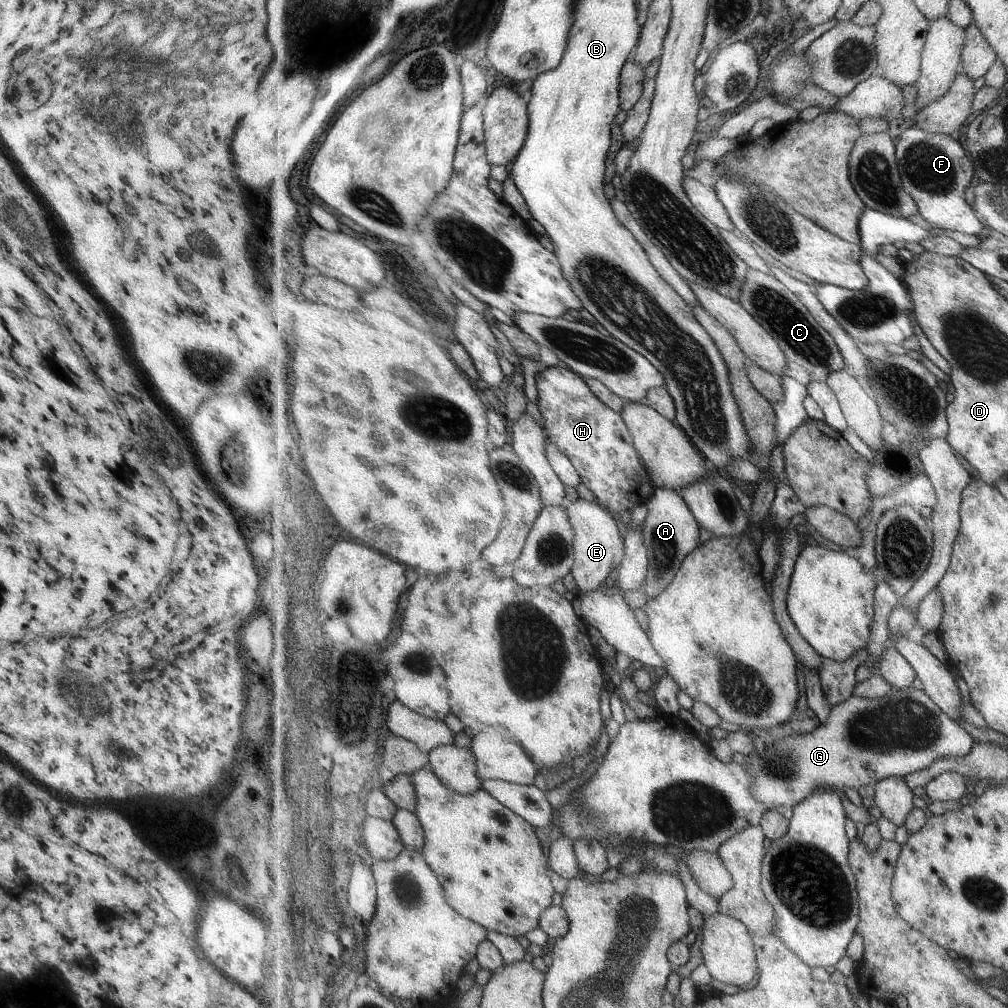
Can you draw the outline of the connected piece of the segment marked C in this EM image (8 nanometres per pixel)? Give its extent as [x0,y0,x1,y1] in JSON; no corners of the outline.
[740,268,845,386]

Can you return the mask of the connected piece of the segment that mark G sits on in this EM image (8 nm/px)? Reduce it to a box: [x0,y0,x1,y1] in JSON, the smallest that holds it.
[743,687,975,810]

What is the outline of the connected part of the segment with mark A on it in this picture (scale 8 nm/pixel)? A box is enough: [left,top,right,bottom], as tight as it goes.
[640,488,701,602]

